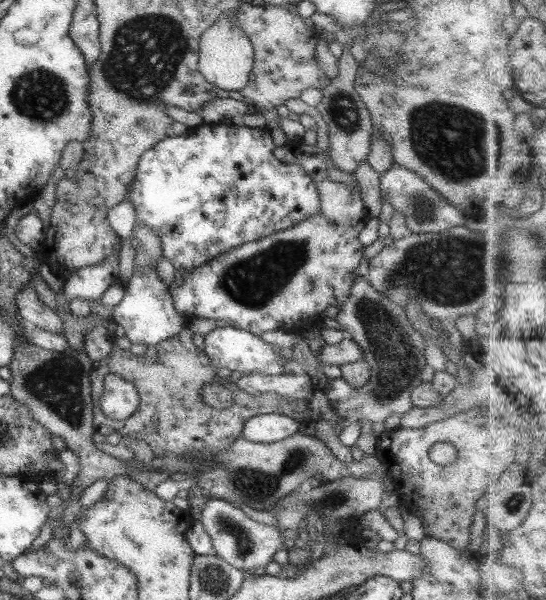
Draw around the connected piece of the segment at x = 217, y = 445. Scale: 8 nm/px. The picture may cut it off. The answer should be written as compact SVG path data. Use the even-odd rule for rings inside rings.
M182 328L174 337L160 342L156 346L157 354L156 361L148 361L143 356L134 356L129 350L120 350L116 344L112 343L112 350L108 357L102 361L91 364L91 372L89 375L89 384L91 385L89 395L91 397L91 411L93 414L93 428L94 432L103 436L108 436L112 432L120 434L122 437L130 437L135 440L141 440L146 443L154 456L159 457L166 453L172 453L183 457L190 450L198 450L198 452L222 452L224 448L230 446L230 442L238 440L240 436L240 429L244 426L246 420L252 416L259 414L268 414L270 412L279 412L281 415L289 416L294 420L303 420L309 418L307 415L302 417L301 412L307 410L309 399L300 401L284 401L280 396L273 392L260 394L257 396L250 396L242 392L236 384L230 382L228 378L219 378L216 374L216 369L206 357L203 356L202 351L196 350L192 342L193 333L188 328ZM106 374L118 376L126 383L130 383L133 388L137 389L139 396L137 409L130 414L129 418L124 420L112 421L106 415L102 414L99 408L99 400L103 392L103 378ZM216 383L216 385L223 386L231 396L231 405L222 410L214 410L208 408L205 402L201 399L201 388L206 384Z

